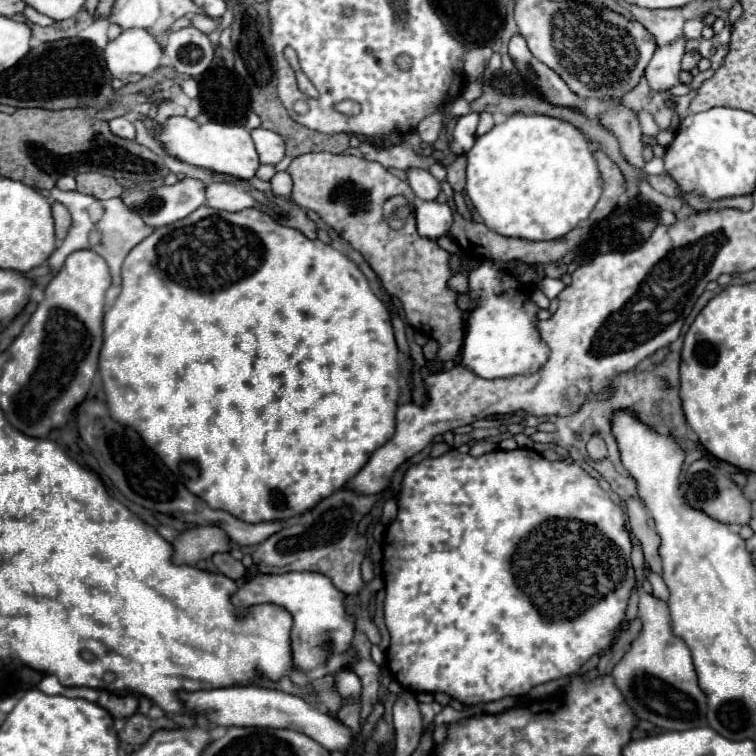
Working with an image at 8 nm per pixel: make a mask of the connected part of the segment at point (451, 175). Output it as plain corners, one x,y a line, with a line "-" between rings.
460,155
460,157
458,157
454,163
450,163
446,169
448,169
448,177
446,177
448,183
452,183
452,185
464,183
464,171
466,171
466,159
464,159
464,155

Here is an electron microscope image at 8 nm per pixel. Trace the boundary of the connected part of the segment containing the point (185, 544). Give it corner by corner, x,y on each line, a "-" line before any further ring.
202,525
184,531
174,543
174,563
196,565
214,553
230,551
230,539
218,525

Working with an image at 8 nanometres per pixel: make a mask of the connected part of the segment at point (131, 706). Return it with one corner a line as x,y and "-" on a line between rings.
102,691
98,697
98,705
102,705
114,719
128,719
138,711
138,697
136,695
114,695

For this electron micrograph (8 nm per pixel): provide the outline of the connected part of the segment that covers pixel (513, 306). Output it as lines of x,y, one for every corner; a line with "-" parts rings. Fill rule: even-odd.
492,259
482,261
476,269
468,275
468,295
474,301
474,309
466,319
466,333
462,345
462,359
460,363
474,371
482,379
510,379
516,375
530,375
538,371
550,355
550,347
542,341
538,333
538,311
540,307
532,301
532,285
522,283
520,275
510,269
510,265
500,265

